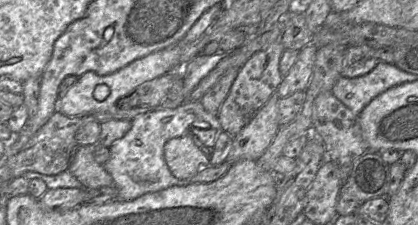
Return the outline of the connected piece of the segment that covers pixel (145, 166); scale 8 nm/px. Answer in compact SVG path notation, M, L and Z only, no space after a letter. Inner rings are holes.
M200 100L186 101L174 109L154 109L131 120L130 130L112 143L109 147L110 157L103 164L118 189L117 200L133 200L144 194L158 192L172 186L191 184L190 180L177 179L171 173L164 159L164 146L173 138L188 135L195 121L200 121L197 124L198 128L212 127L220 130L217 115L206 112Z

